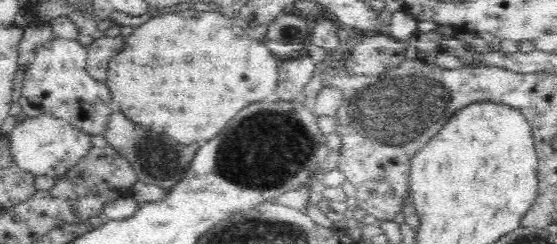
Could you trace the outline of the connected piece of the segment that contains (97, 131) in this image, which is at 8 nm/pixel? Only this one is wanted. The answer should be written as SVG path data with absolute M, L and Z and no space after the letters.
M53 37L35 51L35 59L27 67L18 103L29 117L41 114L64 119L89 135L103 135L115 104L105 81L99 82L86 72L88 48L76 40Z

